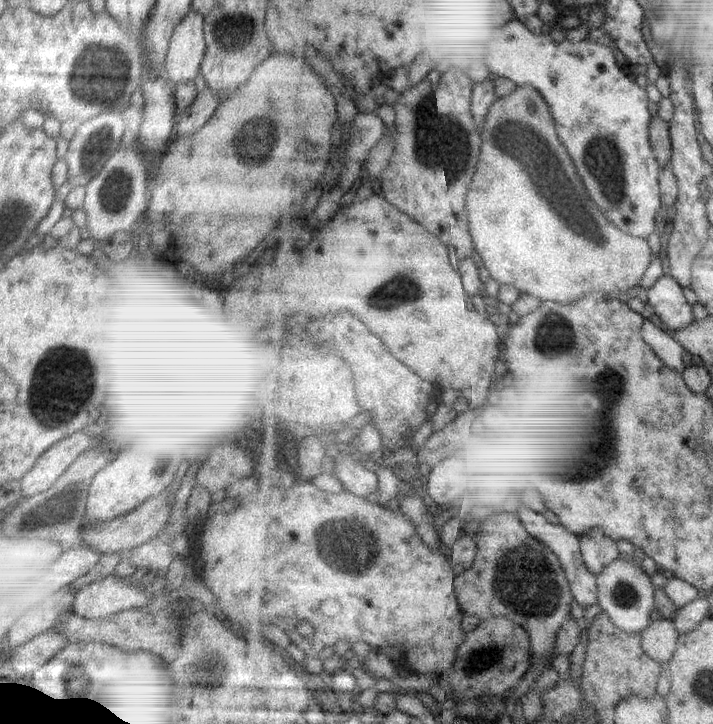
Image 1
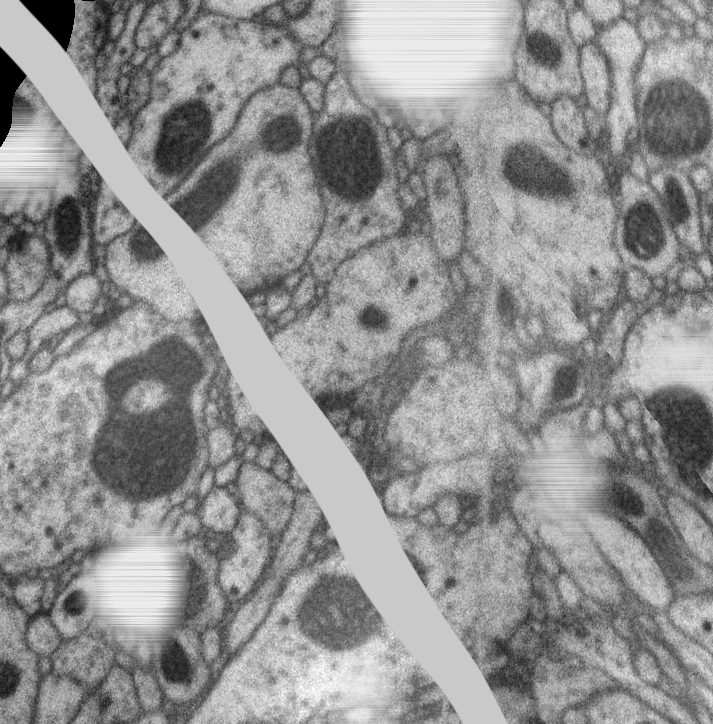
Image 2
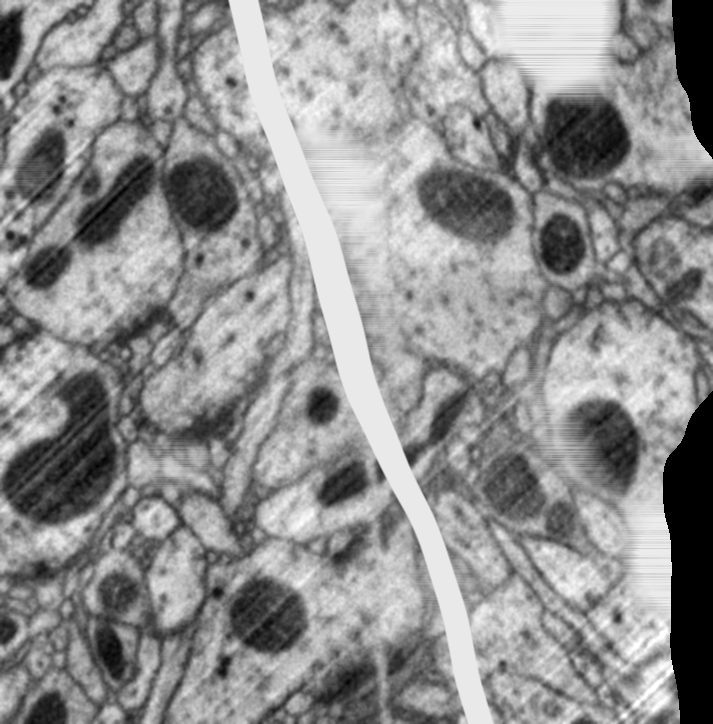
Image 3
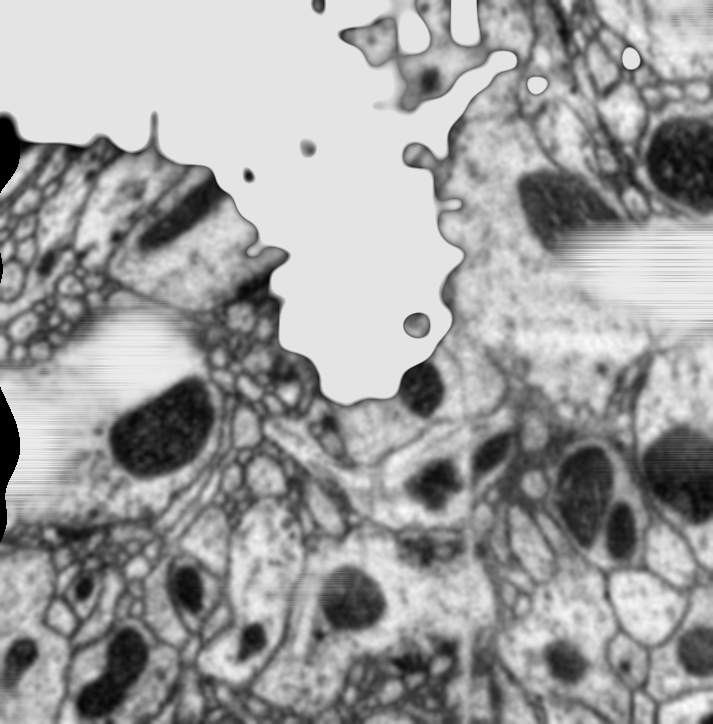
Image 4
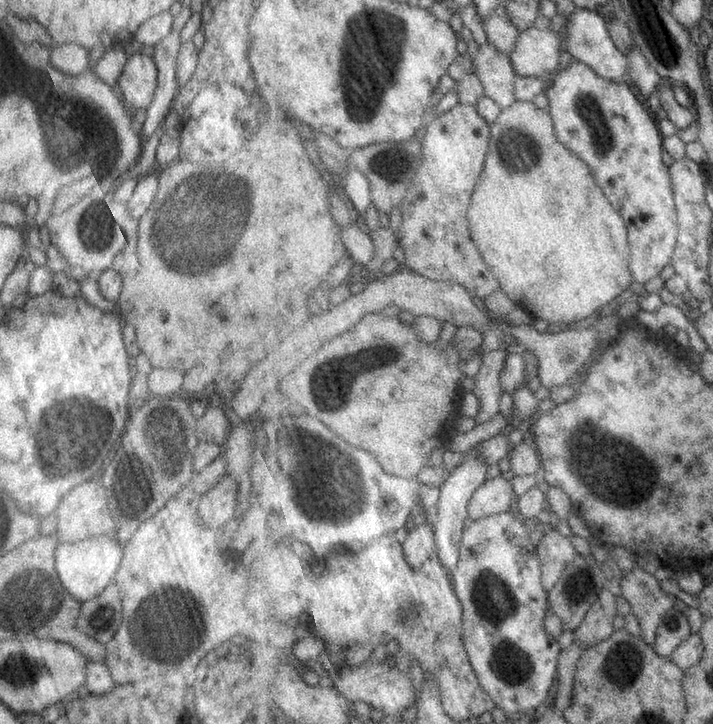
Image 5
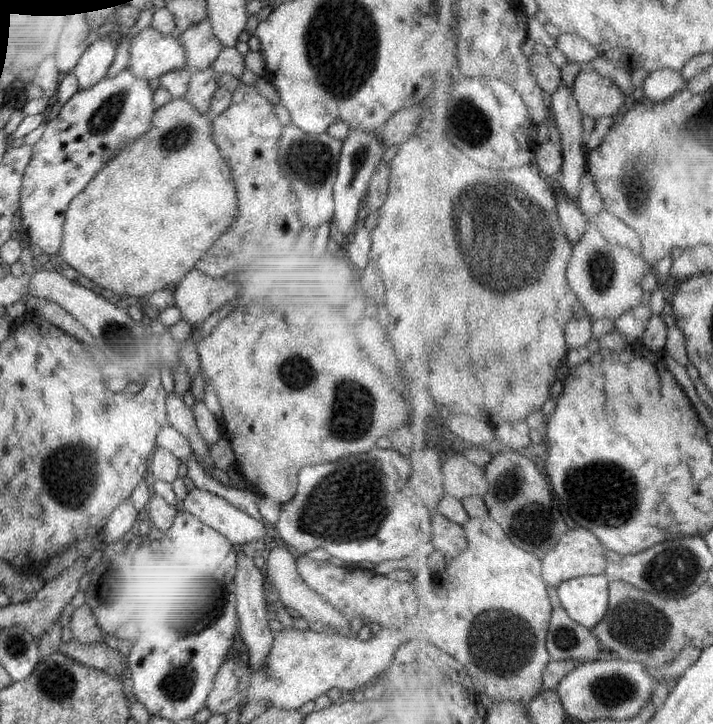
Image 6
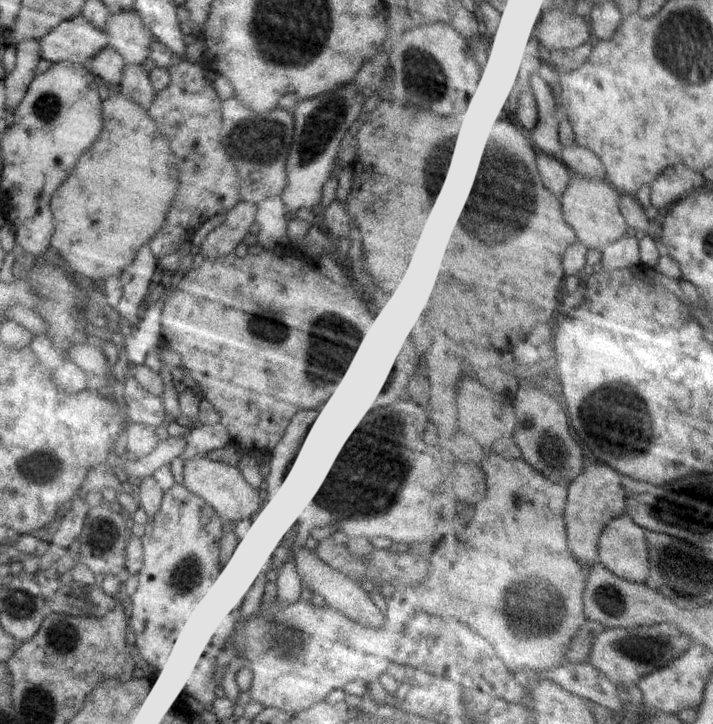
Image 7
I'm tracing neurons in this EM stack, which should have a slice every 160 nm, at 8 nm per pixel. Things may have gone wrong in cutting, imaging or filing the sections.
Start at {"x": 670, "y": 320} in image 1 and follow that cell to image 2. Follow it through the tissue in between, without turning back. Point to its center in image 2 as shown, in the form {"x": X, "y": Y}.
{"x": 81, "y": 295}

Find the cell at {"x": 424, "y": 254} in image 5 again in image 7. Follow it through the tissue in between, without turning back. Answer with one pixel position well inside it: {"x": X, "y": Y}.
{"x": 187, "y": 111}

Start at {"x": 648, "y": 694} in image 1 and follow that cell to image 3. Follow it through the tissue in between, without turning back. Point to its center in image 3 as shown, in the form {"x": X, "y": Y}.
{"x": 37, "y": 660}

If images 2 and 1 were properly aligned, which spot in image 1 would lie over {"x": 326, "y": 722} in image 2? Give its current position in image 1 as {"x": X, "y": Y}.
{"x": 361, "y": 661}

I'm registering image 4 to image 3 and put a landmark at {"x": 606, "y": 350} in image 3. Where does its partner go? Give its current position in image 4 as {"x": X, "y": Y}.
{"x": 712, "y": 372}

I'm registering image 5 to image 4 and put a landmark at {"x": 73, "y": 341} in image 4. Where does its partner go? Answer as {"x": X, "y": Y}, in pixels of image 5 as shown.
{"x": 673, "y": 355}

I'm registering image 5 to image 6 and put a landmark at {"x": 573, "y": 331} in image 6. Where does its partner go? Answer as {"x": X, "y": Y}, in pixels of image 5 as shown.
{"x": 119, "y": 279}

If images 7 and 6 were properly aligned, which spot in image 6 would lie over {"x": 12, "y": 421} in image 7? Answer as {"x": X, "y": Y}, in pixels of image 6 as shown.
{"x": 22, "y": 414}

